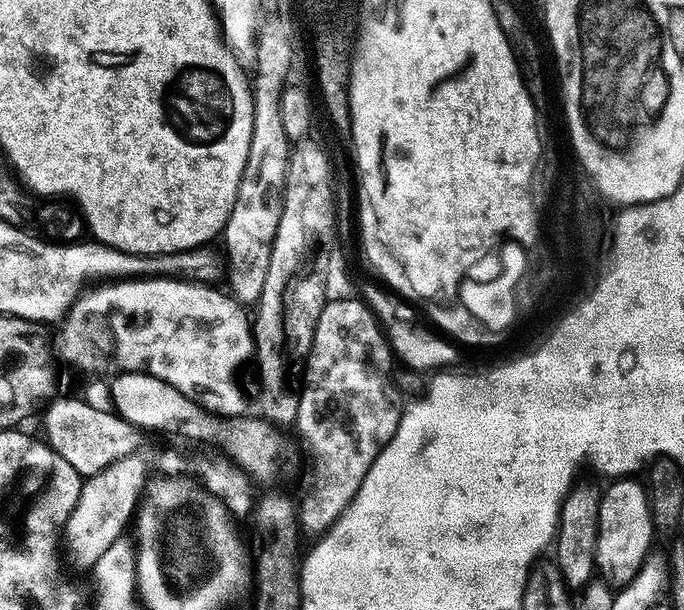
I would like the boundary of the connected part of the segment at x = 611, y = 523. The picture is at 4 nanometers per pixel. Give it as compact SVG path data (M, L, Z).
M616 478L608 489L603 489L598 510L598 542L596 543L596 567L599 575L613 586L629 584L653 551L654 529L652 527L652 502L647 487L636 478Z

